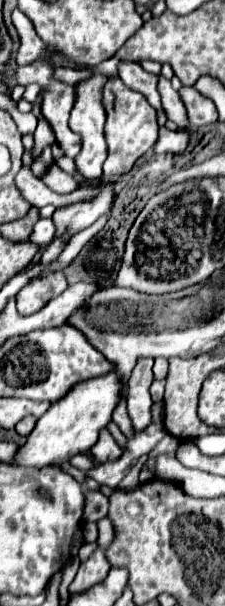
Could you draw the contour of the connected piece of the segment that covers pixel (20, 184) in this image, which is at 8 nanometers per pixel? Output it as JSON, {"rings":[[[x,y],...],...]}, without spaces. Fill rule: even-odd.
{"rings":[[[22,167],[16,175],[16,187],[20,189],[22,197],[32,205],[32,207],[44,207],[44,205],[68,205],[68,203],[76,203],[76,201],[84,201],[84,199],[92,199],[94,197],[94,187],[86,187],[86,189],[76,189],[70,195],[58,195],[54,191],[50,191],[40,179],[34,177],[30,167]]]}

